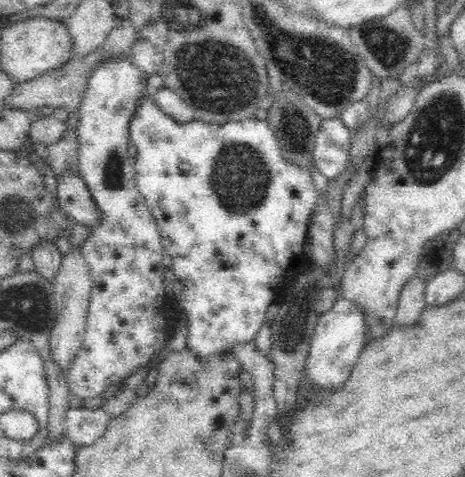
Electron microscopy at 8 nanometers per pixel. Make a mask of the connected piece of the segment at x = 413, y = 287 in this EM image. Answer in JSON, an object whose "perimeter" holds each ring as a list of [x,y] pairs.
{"perimeter":[[[418,274],[400,288],[398,308],[394,312],[394,320],[400,324],[412,324],[420,318],[420,312],[428,306],[426,304],[426,286],[428,282],[422,280]]]}

